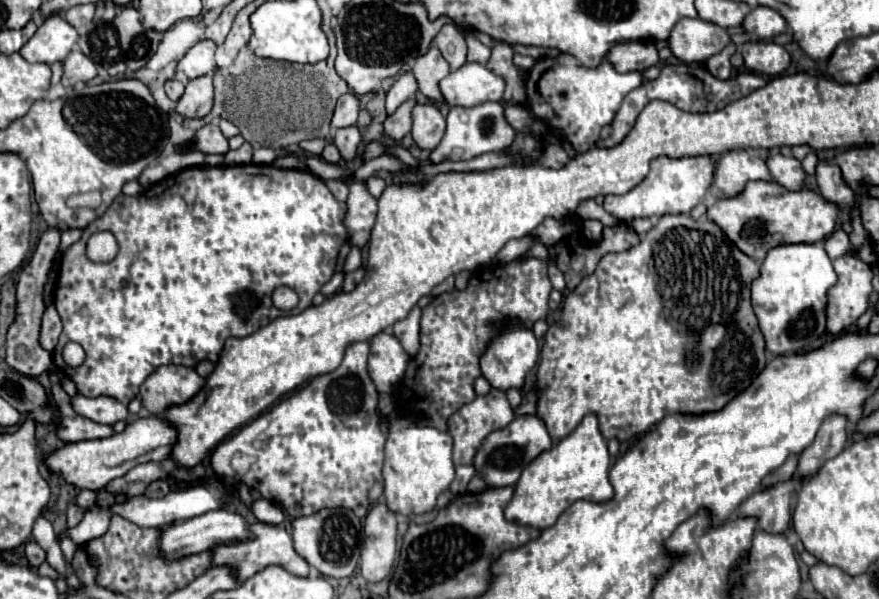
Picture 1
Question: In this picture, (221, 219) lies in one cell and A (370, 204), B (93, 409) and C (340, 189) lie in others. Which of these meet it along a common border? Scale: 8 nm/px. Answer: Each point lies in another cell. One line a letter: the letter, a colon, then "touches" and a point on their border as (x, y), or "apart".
A: touches (344, 220)
B: touches (104, 395)
C: touches (332, 193)

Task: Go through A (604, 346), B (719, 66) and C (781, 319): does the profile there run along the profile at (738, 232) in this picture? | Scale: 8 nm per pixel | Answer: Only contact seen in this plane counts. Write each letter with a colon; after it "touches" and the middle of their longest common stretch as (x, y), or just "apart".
A: touches (732, 241)
B: apart
C: touches (788, 243)

